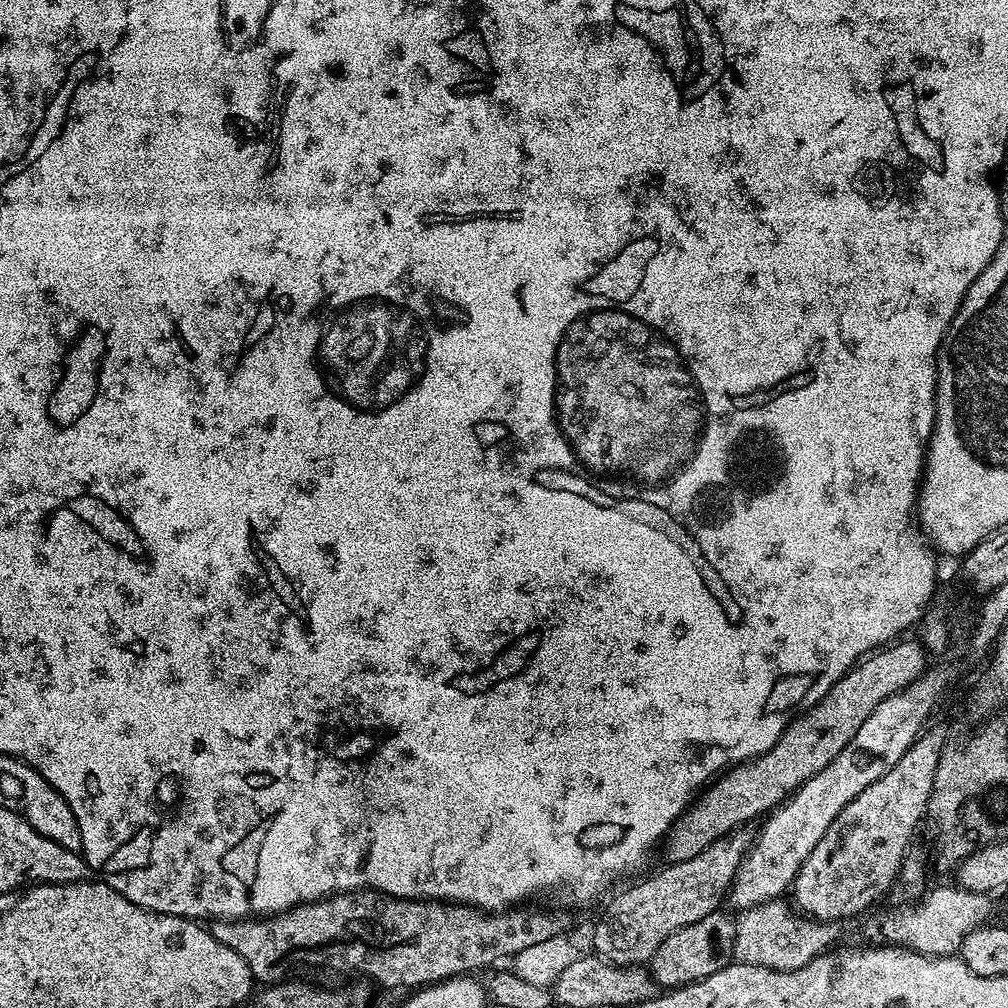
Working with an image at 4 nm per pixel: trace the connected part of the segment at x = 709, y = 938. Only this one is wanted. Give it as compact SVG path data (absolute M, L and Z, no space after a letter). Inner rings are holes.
M724 910L706 914L706 918L698 918L690 926L682 926L652 955L650 971L653 980L661 989L682 988L685 984L693 984L695 980L706 978L730 963L732 947L736 941L736 920L728 917Z

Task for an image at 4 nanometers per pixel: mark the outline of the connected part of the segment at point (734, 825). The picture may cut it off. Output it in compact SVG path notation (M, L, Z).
M901 639L893 642L879 650L871 653L867 658L861 659L856 667L851 668L844 677L827 692L824 697L813 706L806 708L797 715L796 719L789 724L788 728L774 742L770 750L766 750L761 756L756 756L752 760L746 760L742 764L737 764L725 771L719 778L713 779L695 797L694 803L685 808L679 818L672 824L672 829L668 831L666 845L668 844L668 860L677 864L686 858L694 858L694 854L702 854L706 846L710 846L718 838L729 835L733 830L739 829L747 820L752 820L755 816L763 817L772 811L773 808L784 803L797 788L802 787L814 774L826 770L838 754L842 754L842 746L858 734L862 727L862 722L874 714L878 702L890 698L896 692L902 691L906 686L910 686L919 676L923 676L926 671L924 656L926 649L919 639Z

